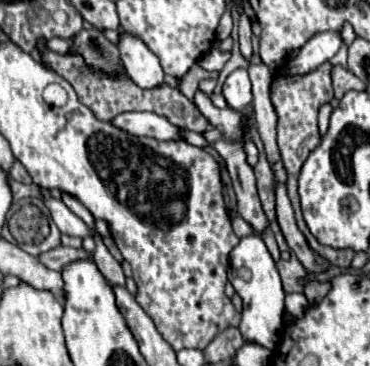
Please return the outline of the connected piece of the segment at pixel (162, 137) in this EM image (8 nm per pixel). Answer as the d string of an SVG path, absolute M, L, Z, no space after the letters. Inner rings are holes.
M129 111L123 115L117 115L113 119L113 125L117 125L119 129L131 133L131 135L145 135L145 137L153 137L159 141L179 141L181 131L179 127L175 127L169 119L163 119L155 113L147 113L147 111Z

